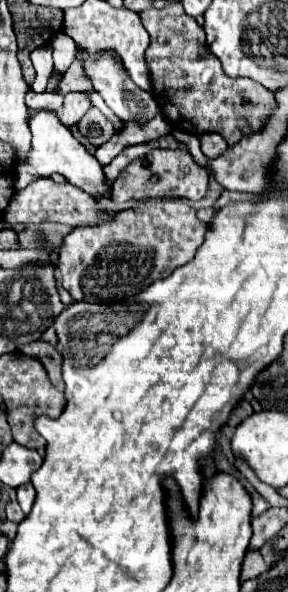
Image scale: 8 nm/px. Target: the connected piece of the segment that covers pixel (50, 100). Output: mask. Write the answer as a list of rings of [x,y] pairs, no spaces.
[[[32,90],[28,92],[26,96],[26,106],[28,108],[38,108],[38,110],[52,110],[52,112],[58,112],[62,108],[62,102],[64,102],[64,96],[60,94],[52,94],[52,92],[44,92],[44,94],[34,94]]]

